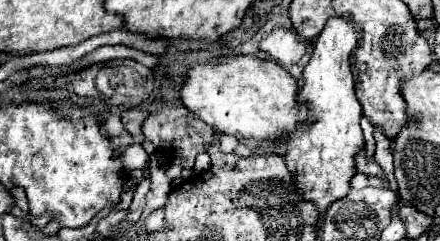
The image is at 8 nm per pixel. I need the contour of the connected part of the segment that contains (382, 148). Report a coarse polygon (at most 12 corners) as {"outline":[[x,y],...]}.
{"outline":[[376,137],[376,163],[382,167],[390,191],[398,191],[390,141]]}

